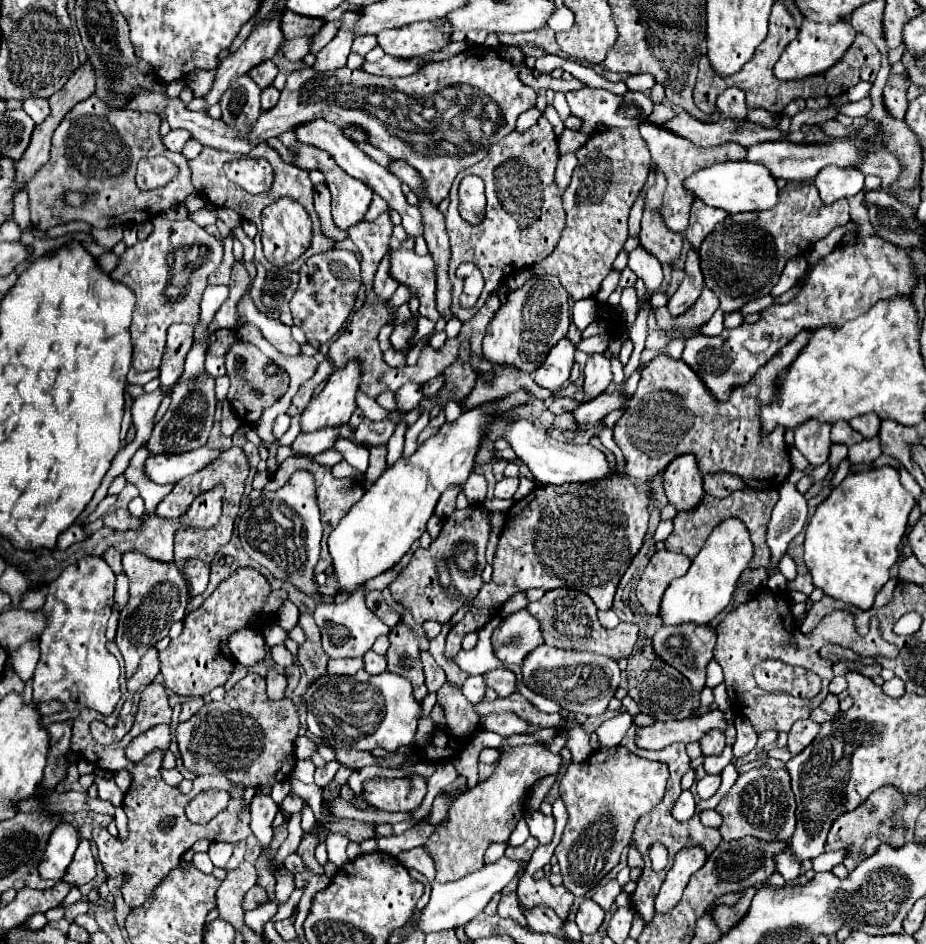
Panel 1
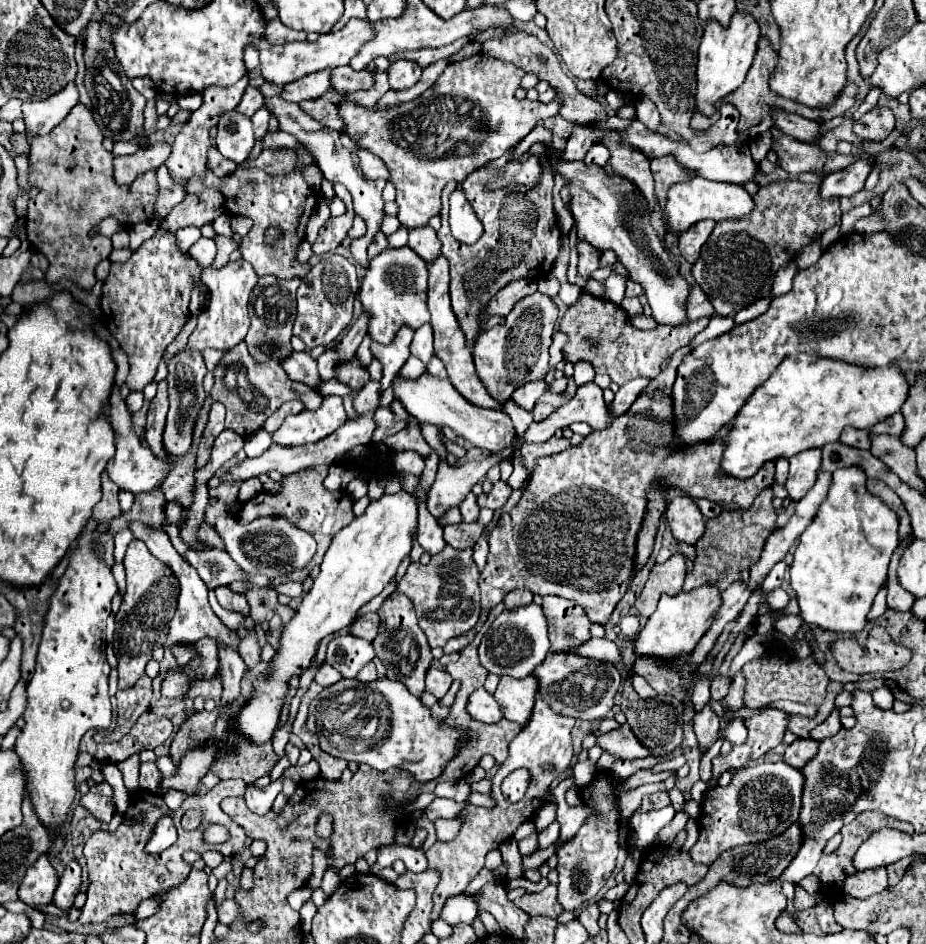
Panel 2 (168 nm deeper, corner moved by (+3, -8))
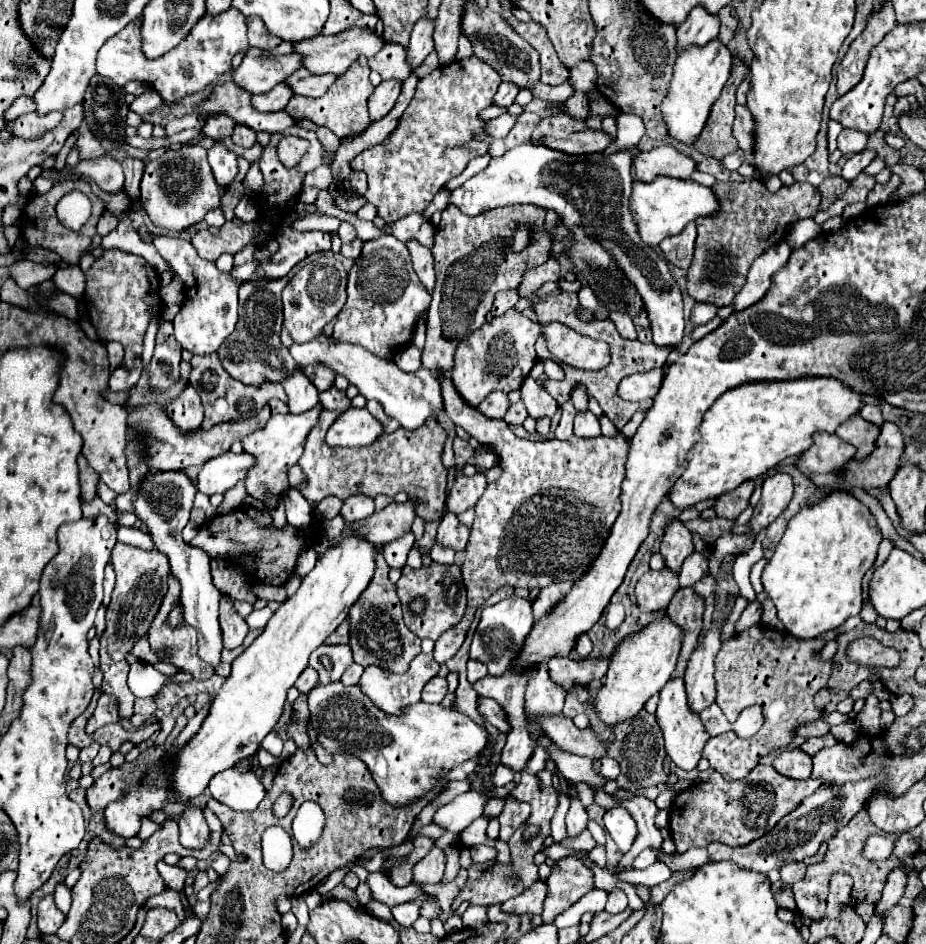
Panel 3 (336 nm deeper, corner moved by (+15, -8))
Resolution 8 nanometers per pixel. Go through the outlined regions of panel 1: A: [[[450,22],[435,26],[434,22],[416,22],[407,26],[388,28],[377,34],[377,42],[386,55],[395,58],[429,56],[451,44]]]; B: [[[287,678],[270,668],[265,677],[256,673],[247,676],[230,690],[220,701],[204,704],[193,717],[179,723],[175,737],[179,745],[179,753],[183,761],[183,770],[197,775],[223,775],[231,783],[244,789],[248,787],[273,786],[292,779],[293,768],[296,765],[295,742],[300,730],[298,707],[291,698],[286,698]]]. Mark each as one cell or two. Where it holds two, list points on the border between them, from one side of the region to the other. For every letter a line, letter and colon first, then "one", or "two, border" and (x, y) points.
A: one
B: two, border (264, 677), (266, 693), (274, 700), (285, 698)

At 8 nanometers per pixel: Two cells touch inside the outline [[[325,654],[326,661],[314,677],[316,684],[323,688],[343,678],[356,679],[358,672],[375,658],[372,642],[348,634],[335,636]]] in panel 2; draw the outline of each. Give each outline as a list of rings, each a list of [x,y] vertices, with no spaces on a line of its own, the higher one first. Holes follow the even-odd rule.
[[[348,634],[335,636],[325,654],[325,663],[339,670],[344,679],[356,679],[358,672],[375,658],[372,642]]]
[[[324,662],[319,668],[314,677],[314,681],[323,688],[330,687],[340,681],[340,679],[343,679],[343,677],[340,676],[339,670],[334,669],[334,667],[328,665],[328,663]]]

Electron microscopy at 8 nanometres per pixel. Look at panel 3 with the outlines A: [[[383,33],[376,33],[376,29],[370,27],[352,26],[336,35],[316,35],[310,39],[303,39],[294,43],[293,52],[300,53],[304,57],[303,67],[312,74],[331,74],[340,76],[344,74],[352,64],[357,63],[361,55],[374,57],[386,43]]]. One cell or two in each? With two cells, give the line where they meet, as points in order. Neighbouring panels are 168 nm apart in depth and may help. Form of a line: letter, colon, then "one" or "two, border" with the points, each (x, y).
A: one

